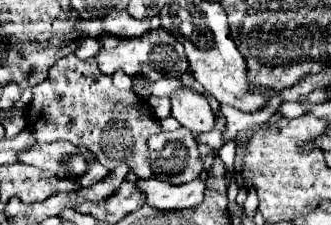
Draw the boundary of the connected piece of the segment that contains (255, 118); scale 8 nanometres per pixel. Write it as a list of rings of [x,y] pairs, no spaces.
[[[221,105],[221,111],[223,111],[225,121],[227,121],[227,129],[223,131],[223,141],[225,143],[235,139],[237,133],[243,131],[243,129],[259,129],[271,117],[271,113],[267,109],[261,109],[259,113],[245,113],[245,111],[239,111],[235,107]]]

